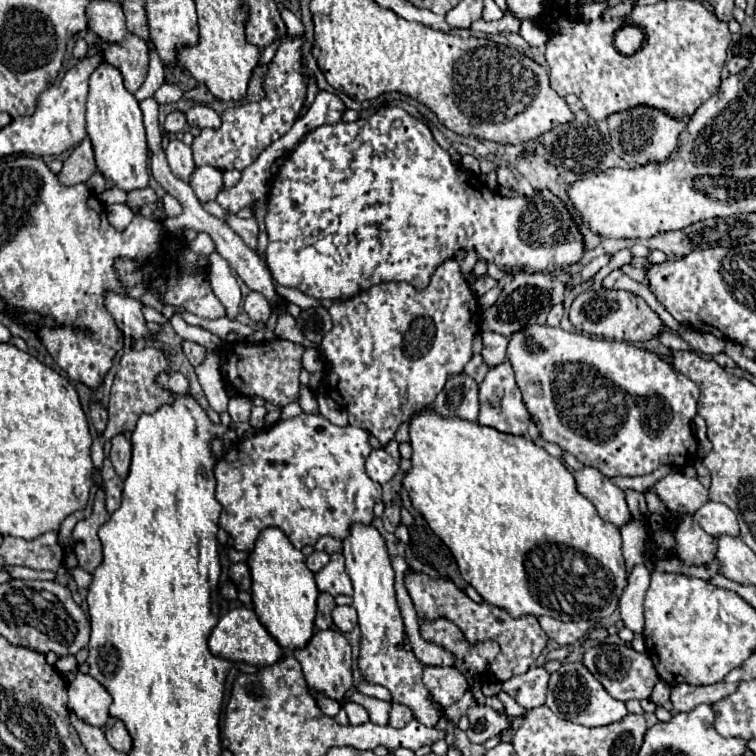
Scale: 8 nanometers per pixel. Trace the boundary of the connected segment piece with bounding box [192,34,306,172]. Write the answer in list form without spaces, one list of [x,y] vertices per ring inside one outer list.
[[[286,36],[282,38],[268,72],[264,76],[262,88],[264,98],[260,102],[244,102],[234,108],[222,110],[222,126],[218,130],[202,128],[200,136],[192,142],[192,156],[196,164],[210,164],[222,172],[226,170],[244,170],[248,168],[256,156],[268,144],[284,136],[288,128],[296,122],[300,116],[300,110],[306,100],[306,82],[304,82],[304,60],[302,60],[302,44],[306,42],[306,36]]]

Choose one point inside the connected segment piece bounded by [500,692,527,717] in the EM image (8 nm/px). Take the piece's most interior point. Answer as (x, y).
(512, 706)

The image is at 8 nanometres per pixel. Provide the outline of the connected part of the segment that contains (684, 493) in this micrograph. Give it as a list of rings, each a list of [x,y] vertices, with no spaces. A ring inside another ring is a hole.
[[[680,472],[664,476],[652,486],[652,490],[668,510],[680,514],[694,514],[704,502],[708,502],[708,490],[696,478],[688,478]]]

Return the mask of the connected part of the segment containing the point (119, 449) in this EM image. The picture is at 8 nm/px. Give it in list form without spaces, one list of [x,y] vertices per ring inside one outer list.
[[[124,434],[114,436],[112,438],[112,448],[110,448],[110,462],[112,462],[112,466],[114,466],[114,470],[118,472],[120,478],[126,478],[128,476],[130,458],[132,458],[130,440],[126,440]]]

